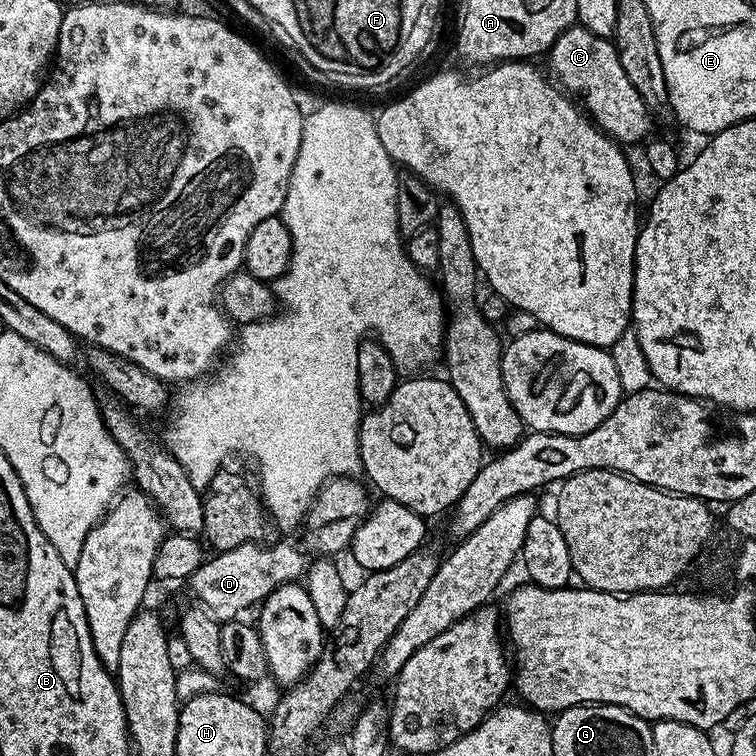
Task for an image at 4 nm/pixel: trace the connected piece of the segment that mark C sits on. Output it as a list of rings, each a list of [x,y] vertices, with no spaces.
[[[573,26],[552,43],[546,59],[552,67],[551,75],[555,83],[579,101],[584,111],[592,117],[592,121],[611,140],[621,146],[636,143],[639,145],[645,138],[653,135],[653,113],[649,112],[642,98],[638,98],[638,90],[634,90],[630,78],[626,78],[626,70],[622,70],[622,62],[618,62],[615,43],[609,37]]]

